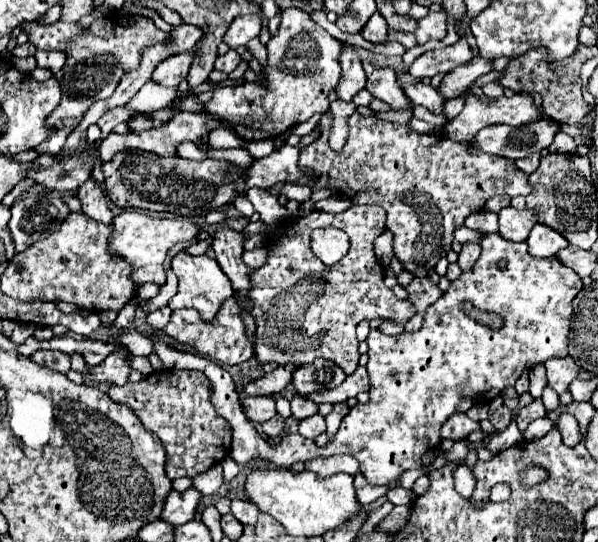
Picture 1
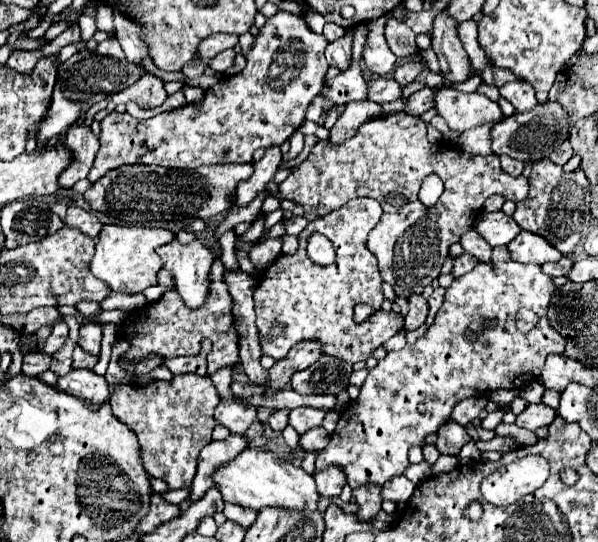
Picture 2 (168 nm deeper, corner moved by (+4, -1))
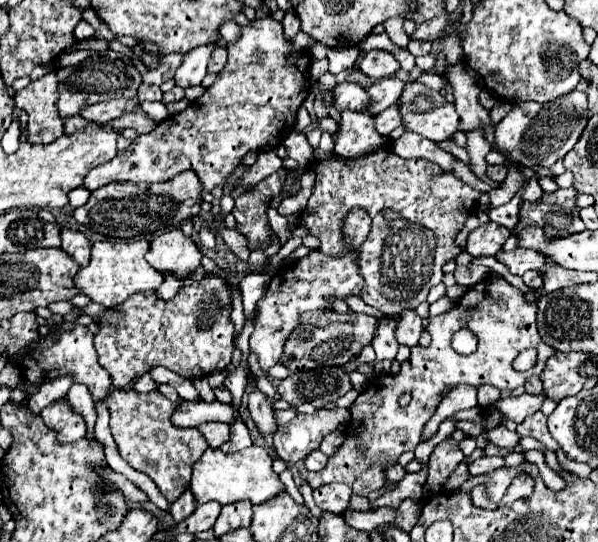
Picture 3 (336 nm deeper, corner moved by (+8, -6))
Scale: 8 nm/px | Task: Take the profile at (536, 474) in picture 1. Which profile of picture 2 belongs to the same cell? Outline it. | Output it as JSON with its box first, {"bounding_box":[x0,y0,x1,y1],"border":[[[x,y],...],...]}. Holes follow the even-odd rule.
{"bounding_box":[480,456,548,506],"border":[[[524,456],[508,466],[500,466],[480,484],[486,502],[508,506],[538,490],[548,478],[548,462],[540,456]]]}

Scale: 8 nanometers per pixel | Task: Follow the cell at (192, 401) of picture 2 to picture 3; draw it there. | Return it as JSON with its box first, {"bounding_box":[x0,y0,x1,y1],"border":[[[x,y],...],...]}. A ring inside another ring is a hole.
{"bounding_box":[106,389,208,503],"border":[[[114,389],[106,397],[110,411],[110,429],[114,441],[120,449],[120,455],[138,471],[152,477],[162,495],[172,503],[182,491],[190,485],[192,465],[202,457],[208,449],[204,435],[192,429],[180,429],[172,423],[172,413],[180,409],[184,399],[172,403],[160,395],[160,391],[150,391],[148,395],[140,395],[134,389]]]}

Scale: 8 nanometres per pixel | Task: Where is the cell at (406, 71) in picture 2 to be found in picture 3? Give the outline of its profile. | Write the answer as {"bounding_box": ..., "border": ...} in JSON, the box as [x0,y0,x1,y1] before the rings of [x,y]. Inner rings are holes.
{"bounding_box":[368,77,404,113],"border":[[[388,77],[388,79],[374,83],[368,89],[368,93],[372,95],[372,103],[368,105],[368,111],[382,113],[384,109],[392,107],[400,99],[402,89],[404,89],[404,81],[398,79],[398,77]]]}

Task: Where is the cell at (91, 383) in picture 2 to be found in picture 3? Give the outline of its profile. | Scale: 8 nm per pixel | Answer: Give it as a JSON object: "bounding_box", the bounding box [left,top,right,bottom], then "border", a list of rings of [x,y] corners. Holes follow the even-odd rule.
{"bounding_box":[40,397,86,443],"border":[[[66,397],[44,407],[40,415],[44,415],[44,423],[48,423],[48,427],[58,431],[60,443],[74,443],[86,435],[84,417],[72,409]]]}

